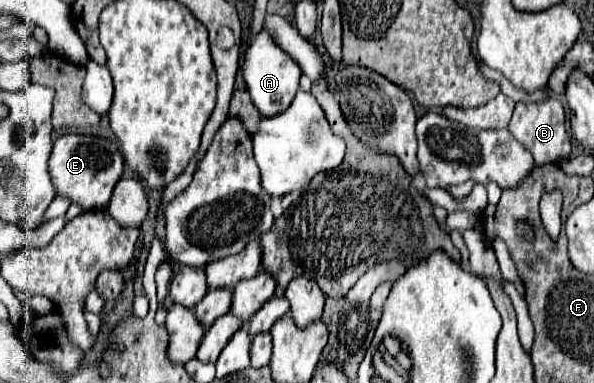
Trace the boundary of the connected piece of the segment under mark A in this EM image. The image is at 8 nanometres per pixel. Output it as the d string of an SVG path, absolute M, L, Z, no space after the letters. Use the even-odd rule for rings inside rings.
M262 28L258 34L246 32L246 50L244 50L244 62L242 62L242 78L246 82L246 90L258 108L262 116L276 116L284 112L296 90L298 90L298 80L302 76L302 70L296 60L292 60L290 54L286 54L274 40L274 36Z

